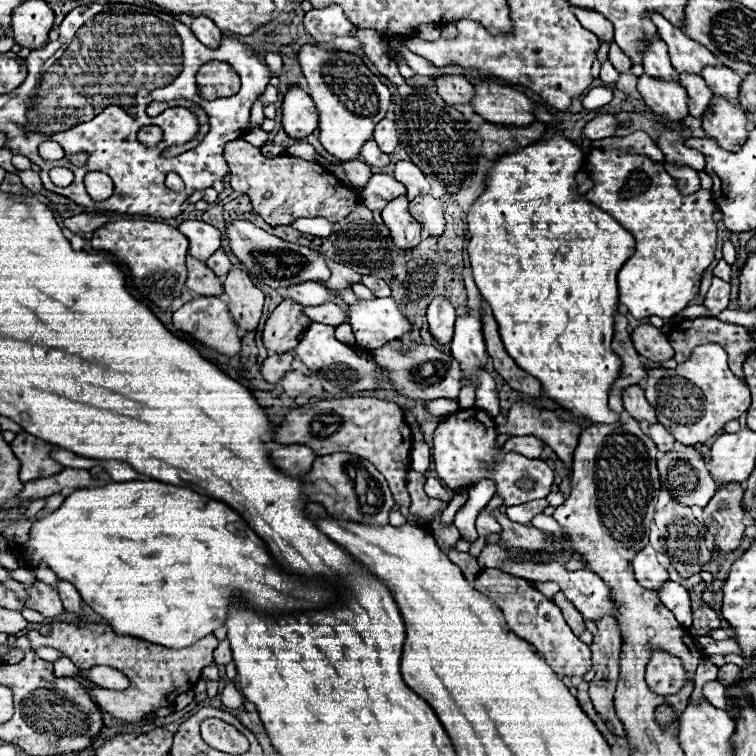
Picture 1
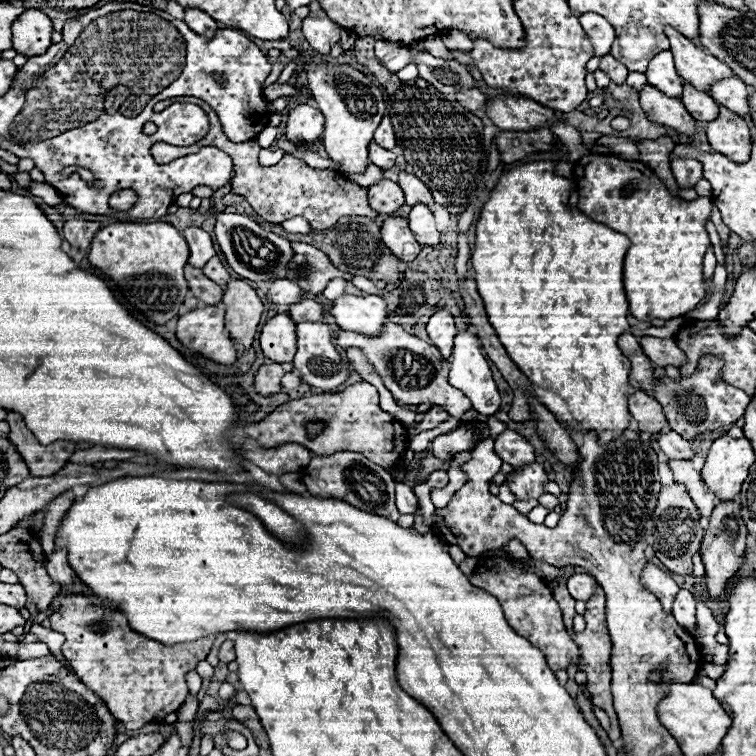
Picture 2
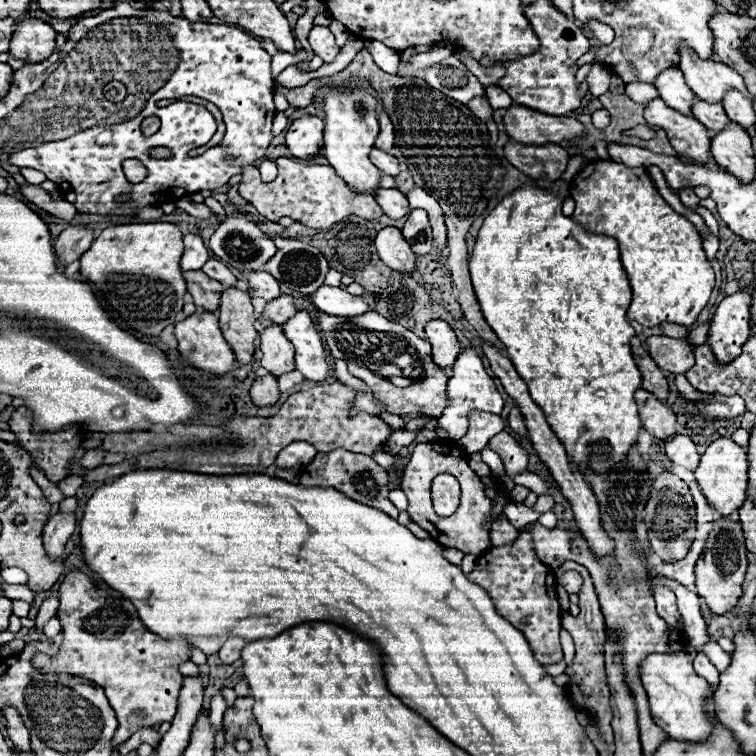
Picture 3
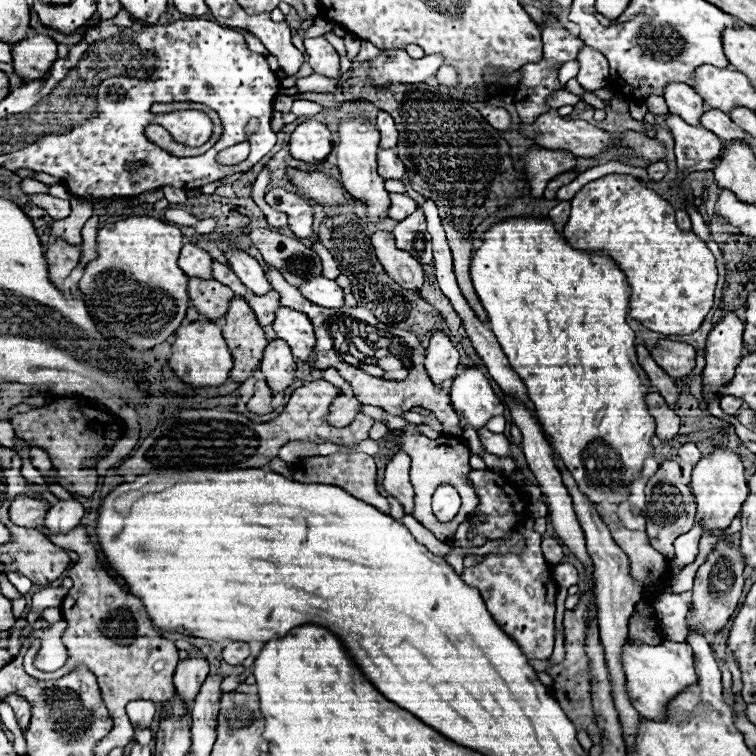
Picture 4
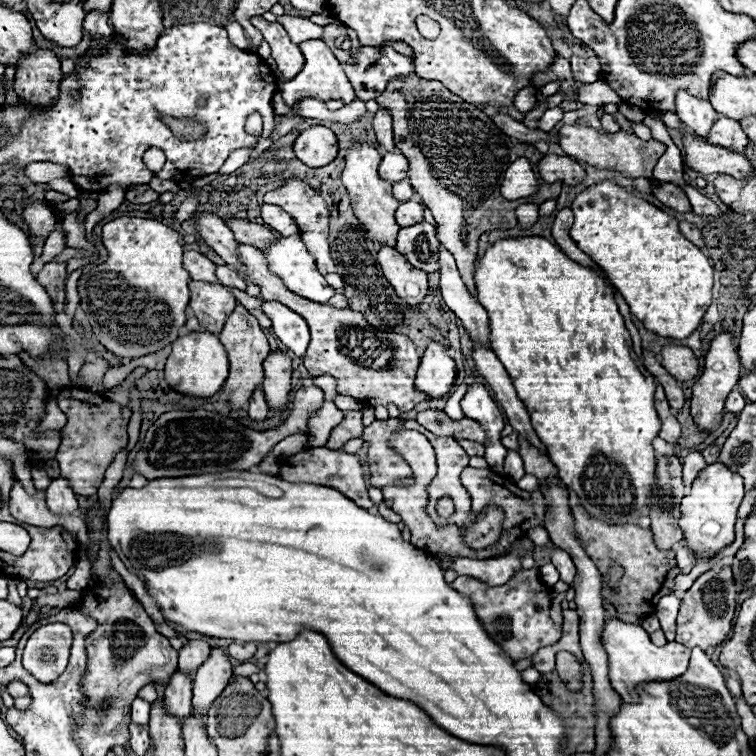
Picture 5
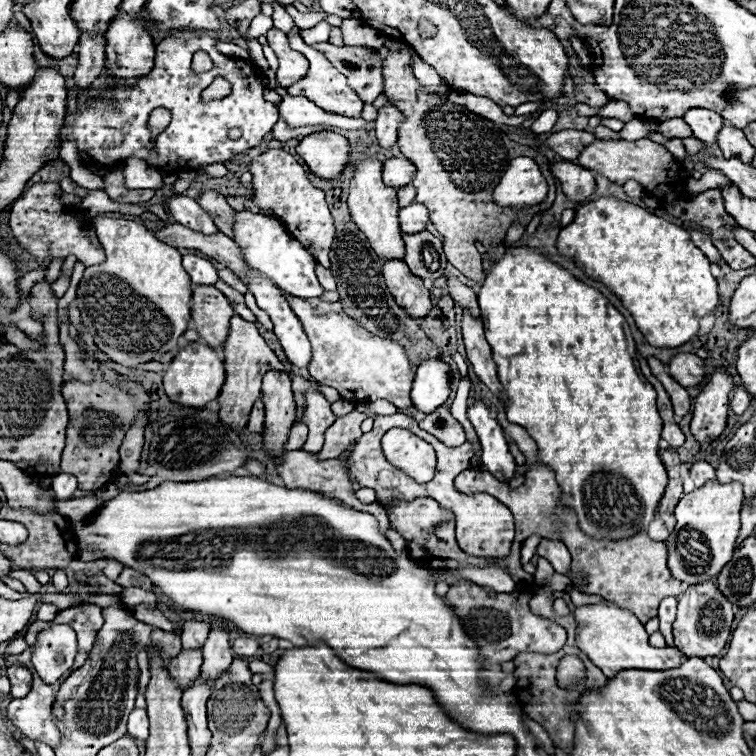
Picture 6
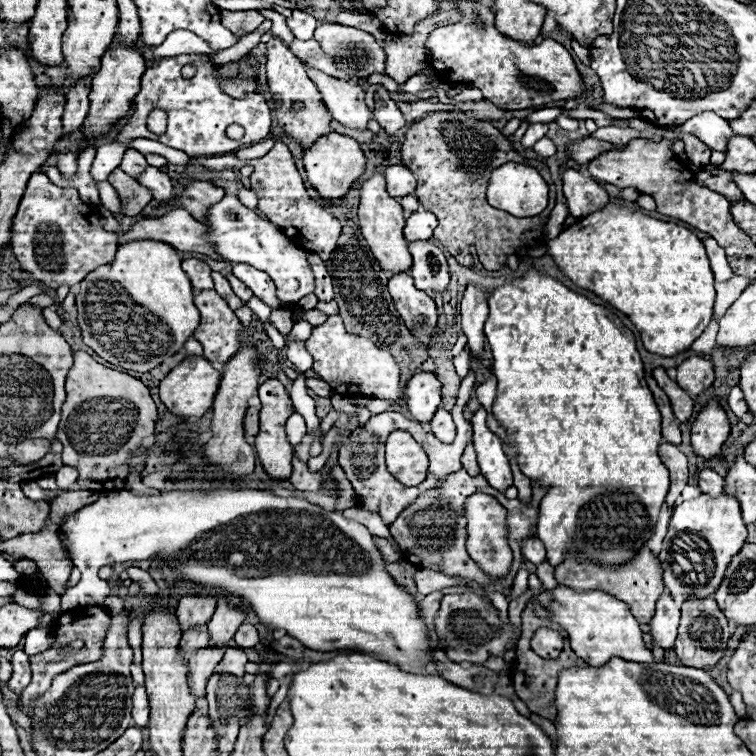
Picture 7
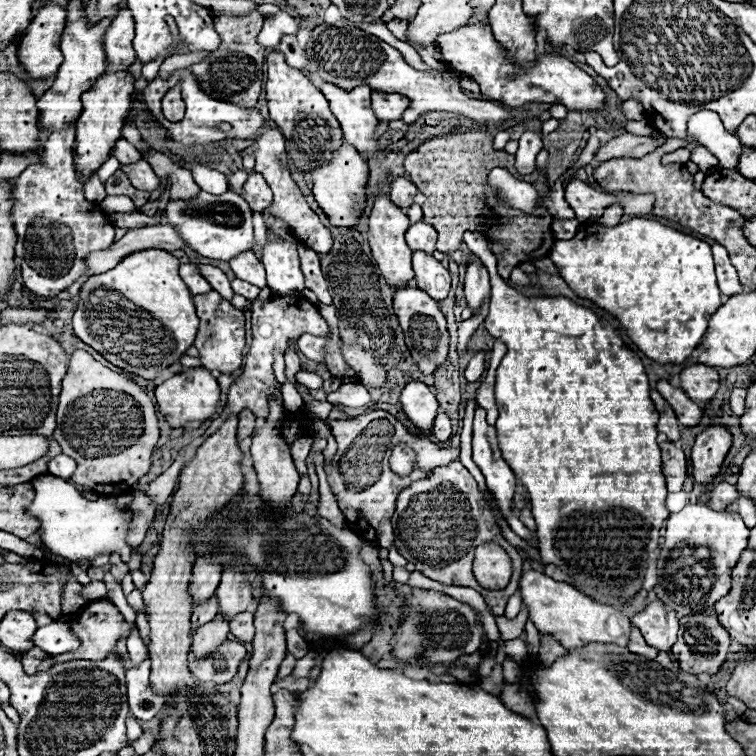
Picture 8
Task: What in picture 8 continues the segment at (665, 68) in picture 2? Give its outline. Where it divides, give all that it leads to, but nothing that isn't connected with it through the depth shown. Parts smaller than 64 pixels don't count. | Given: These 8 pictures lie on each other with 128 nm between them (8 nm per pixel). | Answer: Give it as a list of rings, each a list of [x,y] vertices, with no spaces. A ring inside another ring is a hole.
[[[700,110],[688,120],[688,136],[696,138],[706,146],[718,160],[722,168],[736,170],[736,158],[740,156],[740,140],[736,134],[730,134],[716,112]]]

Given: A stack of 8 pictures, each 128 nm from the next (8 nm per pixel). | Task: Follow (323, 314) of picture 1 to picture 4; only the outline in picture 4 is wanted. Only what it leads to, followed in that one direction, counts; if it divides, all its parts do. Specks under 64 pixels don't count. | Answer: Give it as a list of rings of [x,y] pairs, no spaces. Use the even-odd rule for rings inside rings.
[[[272,290],[266,296],[250,296],[248,298],[248,304],[252,306],[258,322],[262,326],[266,326],[266,324],[272,324],[274,322],[276,310],[280,308],[280,294]]]

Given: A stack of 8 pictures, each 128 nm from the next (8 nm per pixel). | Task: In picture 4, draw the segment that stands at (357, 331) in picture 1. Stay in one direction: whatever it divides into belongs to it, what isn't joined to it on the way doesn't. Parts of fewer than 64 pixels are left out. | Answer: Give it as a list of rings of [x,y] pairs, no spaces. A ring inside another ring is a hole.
[[[324,276],[308,278],[308,282],[300,286],[300,292],[304,294],[304,298],[324,308],[344,308],[346,306],[342,288],[334,280],[328,280]]]

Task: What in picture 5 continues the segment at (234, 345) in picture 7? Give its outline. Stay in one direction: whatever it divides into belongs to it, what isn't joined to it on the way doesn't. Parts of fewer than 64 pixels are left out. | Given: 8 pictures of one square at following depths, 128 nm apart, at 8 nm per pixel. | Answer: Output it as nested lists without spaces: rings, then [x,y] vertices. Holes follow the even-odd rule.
[[[190,280],[190,308],[204,326],[218,334],[232,310],[236,308],[234,294],[222,284]]]

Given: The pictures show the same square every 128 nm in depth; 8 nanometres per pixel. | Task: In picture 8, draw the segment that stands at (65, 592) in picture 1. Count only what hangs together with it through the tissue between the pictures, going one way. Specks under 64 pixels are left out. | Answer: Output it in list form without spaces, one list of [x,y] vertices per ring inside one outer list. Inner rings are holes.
[[[60,454],[60,456],[52,458],[52,462],[48,462],[48,472],[58,476],[58,478],[70,480],[72,474],[76,472],[76,462],[74,462],[74,458],[68,458],[66,454]]]

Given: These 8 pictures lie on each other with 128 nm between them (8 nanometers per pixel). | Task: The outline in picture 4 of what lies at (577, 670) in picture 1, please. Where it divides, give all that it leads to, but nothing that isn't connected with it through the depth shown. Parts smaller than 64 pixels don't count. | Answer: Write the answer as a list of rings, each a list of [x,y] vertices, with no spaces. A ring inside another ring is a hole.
[[[526,518],[518,532],[524,536],[524,550],[522,552],[506,552],[506,554],[488,554],[482,564],[474,568],[466,568],[462,578],[470,586],[476,586],[490,610],[490,614],[520,642],[524,654],[532,660],[546,660],[552,656],[554,650],[554,612],[556,612],[556,594],[558,584],[546,564],[540,540],[542,534],[534,532],[534,520]]]

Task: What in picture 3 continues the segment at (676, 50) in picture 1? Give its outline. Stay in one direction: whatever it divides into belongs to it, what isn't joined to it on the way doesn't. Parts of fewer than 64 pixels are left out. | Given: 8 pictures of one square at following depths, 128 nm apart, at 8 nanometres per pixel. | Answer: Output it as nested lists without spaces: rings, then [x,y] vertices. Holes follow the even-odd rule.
[[[680,42],[678,54],[680,54],[678,68],[682,70],[686,84],[694,90],[698,98],[704,98],[706,102],[722,102],[724,90],[730,90],[732,86],[748,94],[742,76],[730,66],[698,58],[698,54],[692,48],[688,48],[684,42]]]

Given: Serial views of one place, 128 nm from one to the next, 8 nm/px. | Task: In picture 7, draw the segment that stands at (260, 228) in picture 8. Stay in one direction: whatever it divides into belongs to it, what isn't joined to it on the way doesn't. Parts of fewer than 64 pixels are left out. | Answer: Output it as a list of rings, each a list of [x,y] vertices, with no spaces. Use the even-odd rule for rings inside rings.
[[[242,187],[237,197],[246,207],[252,210],[256,209],[258,197],[256,196],[256,193],[253,190],[246,187]]]

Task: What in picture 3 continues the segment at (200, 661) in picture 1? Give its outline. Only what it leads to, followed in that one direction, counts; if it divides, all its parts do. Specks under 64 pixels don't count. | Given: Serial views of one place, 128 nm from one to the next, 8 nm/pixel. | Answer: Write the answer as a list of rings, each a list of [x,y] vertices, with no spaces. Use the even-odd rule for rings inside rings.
[[[82,572],[66,574],[66,580],[60,584],[60,608],[56,618],[60,618],[64,632],[58,656],[49,658],[36,651],[32,665],[40,672],[64,672],[102,686],[120,724],[114,746],[126,742],[142,726],[170,722],[174,718],[182,688],[178,666],[190,660],[194,648],[186,638],[166,640],[148,632],[128,600],[102,596],[96,584]]]

